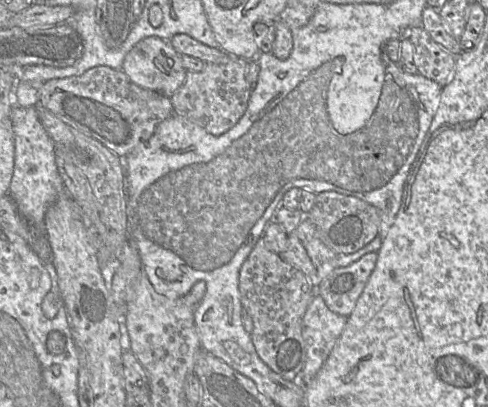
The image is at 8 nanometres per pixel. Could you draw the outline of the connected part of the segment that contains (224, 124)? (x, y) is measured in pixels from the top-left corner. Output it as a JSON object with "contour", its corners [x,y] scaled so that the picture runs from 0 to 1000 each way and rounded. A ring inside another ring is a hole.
{"contour":[[[473,140],[465,157],[422,155],[412,177],[383,174],[373,211],[348,238],[357,278],[449,334],[477,314],[502,280],[516,216],[504,197],[508,150]]]}

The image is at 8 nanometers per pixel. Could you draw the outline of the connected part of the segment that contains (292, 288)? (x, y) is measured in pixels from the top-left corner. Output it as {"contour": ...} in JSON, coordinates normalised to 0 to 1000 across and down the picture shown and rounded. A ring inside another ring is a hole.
{"contour":[[[539,582],[525,595],[494,654],[488,705],[498,767],[518,786],[520,803],[512,826],[527,870],[578,929],[609,936],[627,887],[619,789],[650,705],[639,700],[617,663],[547,612]]]}

